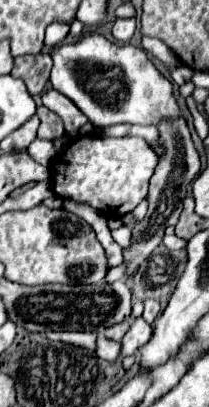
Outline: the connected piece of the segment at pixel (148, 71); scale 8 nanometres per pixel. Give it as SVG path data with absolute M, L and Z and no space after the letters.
M87 34L73 44L57 44L51 48L53 68L49 82L55 90L65 94L77 108L97 124L97 128L113 124L159 124L169 116L179 116L179 106L173 98L171 82L165 80L147 54L131 44L119 46L105 36Z

